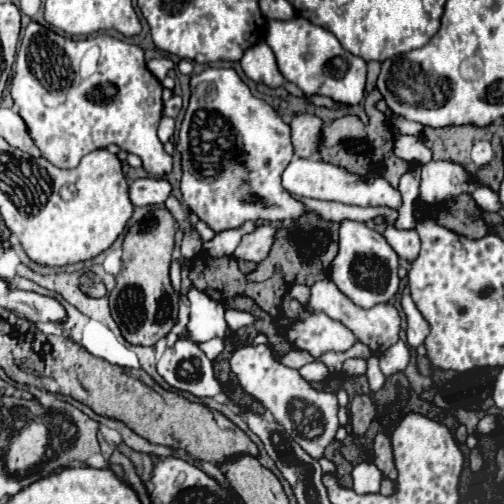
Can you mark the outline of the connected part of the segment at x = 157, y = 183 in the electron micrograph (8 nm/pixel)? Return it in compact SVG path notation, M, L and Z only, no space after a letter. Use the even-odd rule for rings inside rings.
M138 178L130 182L128 196L134 206L148 206L148 204L164 204L170 196L170 184L166 180L154 178Z

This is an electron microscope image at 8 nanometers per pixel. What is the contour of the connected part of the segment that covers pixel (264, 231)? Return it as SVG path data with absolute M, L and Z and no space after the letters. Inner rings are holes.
M262 224L252 234L244 234L238 248L234 250L236 260L248 260L248 262L256 262L256 264L262 262L272 248L274 232L276 232L274 226Z

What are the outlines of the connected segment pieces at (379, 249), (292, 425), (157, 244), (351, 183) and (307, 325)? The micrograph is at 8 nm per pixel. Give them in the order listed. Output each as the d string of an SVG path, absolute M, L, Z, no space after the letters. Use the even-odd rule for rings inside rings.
M344 220L340 224L338 245L338 254L330 266L330 278L356 306L372 308L376 304L390 302L398 294L398 256L382 234L368 228L368 224Z
M264 344L240 348L230 358L230 370L236 374L240 386L254 396L266 410L272 412L286 434L298 442L312 458L322 458L324 448L334 440L338 430L338 400L332 392L314 390L298 370L292 370L272 358L272 350Z
M154 208L140 222L132 224L124 236L124 266L116 276L116 288L110 292L110 310L122 336L130 344L154 346L176 324L178 294L174 292L168 276L174 250L174 232L174 216L166 208Z
M294 156L282 174L282 186L294 196L316 198L316 200L334 200L354 206L388 206L394 210L402 206L400 192L392 188L384 178L352 176L350 172L344 172L344 168L336 168L334 164L324 164L322 160L310 160L310 158Z
M324 314L290 324L286 338L296 350L306 350L314 358L322 356L324 352L346 352L356 344L352 330Z

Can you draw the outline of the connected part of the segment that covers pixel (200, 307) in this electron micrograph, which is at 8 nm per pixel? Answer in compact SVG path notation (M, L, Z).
M190 288L188 302L190 318L184 332L186 338L194 342L206 342L216 336L226 336L228 324L224 320L224 306L220 302L208 300L208 296L196 292L196 288Z

